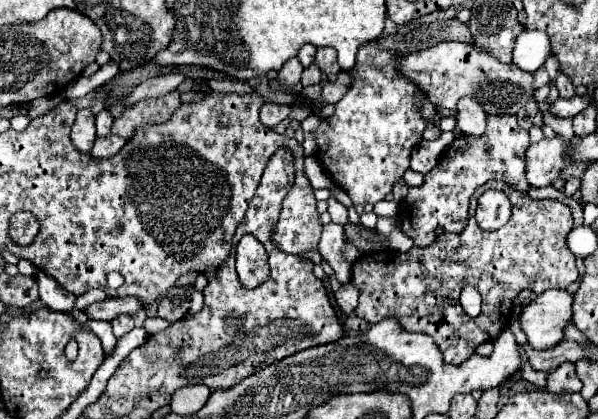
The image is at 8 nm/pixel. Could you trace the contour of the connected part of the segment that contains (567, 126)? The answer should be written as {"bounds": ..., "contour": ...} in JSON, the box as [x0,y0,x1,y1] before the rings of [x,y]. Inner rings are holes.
{"bounds":[544,114,574,138],"contour":[[[546,114],[544,116],[544,124],[548,124],[560,138],[574,138],[574,130],[572,130],[572,120],[562,120],[562,118],[554,118],[552,114]]]}

